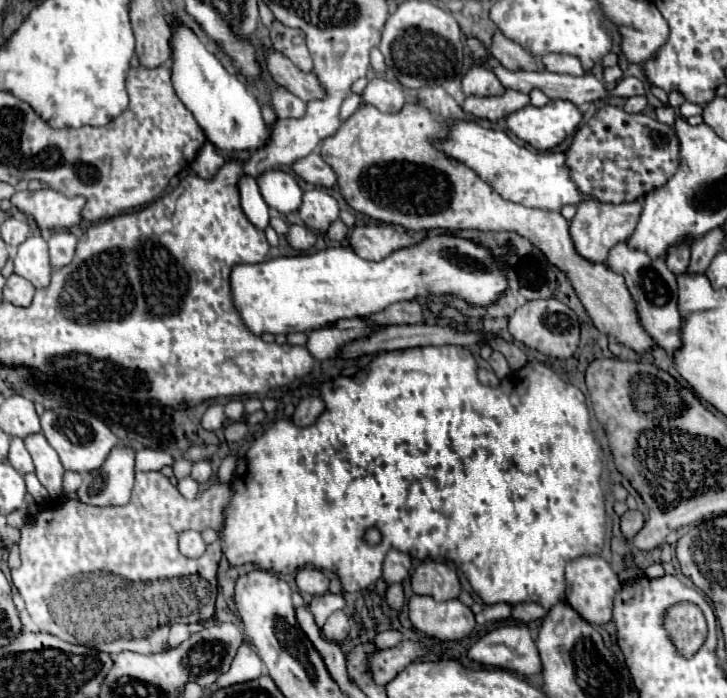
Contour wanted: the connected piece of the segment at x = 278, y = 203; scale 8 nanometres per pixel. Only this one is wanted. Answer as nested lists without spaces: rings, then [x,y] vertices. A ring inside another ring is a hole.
[[[271,169],[257,179],[261,195],[265,203],[279,213],[287,215],[293,211],[299,211],[299,205],[303,201],[303,191],[293,175],[281,169]]]

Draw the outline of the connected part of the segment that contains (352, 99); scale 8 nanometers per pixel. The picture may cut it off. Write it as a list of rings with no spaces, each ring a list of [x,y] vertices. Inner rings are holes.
[[[351,93],[345,101],[343,101],[343,105],[341,105],[341,113],[339,113],[339,117],[341,117],[341,121],[345,121],[347,117],[351,117],[359,107],[363,105],[363,99],[359,97],[359,95],[355,95],[355,93]]]

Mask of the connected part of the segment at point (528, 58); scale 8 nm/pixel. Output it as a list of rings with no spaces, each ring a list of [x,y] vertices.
[[[497,31],[493,37],[491,53],[507,71],[541,71],[543,69],[541,61],[537,61],[535,55],[527,53],[519,43],[507,39],[501,31]]]

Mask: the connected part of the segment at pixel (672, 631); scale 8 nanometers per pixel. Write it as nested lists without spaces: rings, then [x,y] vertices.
[[[691,603],[671,607],[665,615],[665,627],[685,657],[693,655],[707,637],[705,617],[701,609]]]

